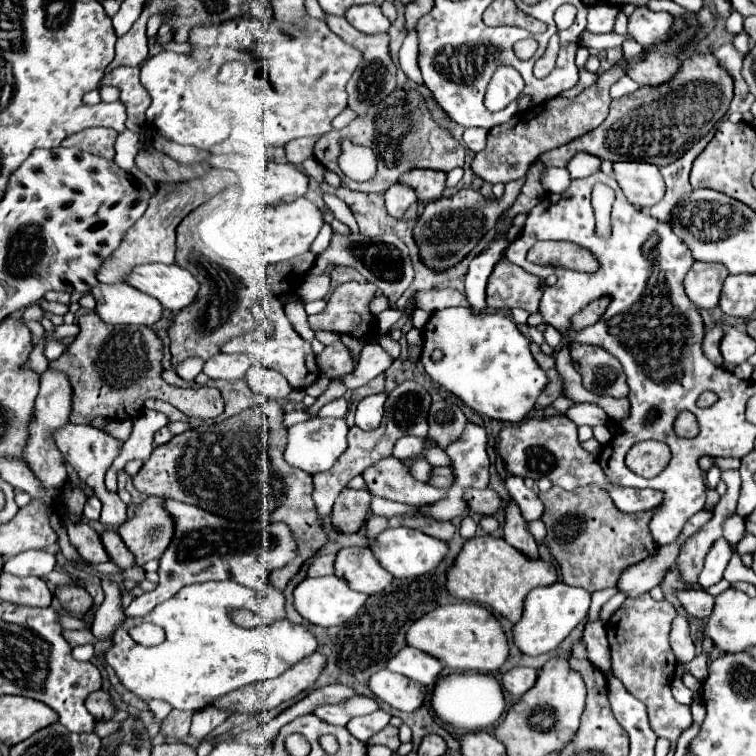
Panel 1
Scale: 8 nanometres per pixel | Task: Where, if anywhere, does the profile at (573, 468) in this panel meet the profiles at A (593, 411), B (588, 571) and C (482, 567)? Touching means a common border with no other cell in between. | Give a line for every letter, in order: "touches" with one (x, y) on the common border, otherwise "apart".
A: touches (571, 419)
B: touches (579, 487)
C: apart

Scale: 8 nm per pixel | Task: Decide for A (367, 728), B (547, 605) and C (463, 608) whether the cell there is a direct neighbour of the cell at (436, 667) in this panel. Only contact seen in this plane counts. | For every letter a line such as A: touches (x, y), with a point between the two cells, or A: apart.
A: apart
B: apart
C: touches (427, 653)

